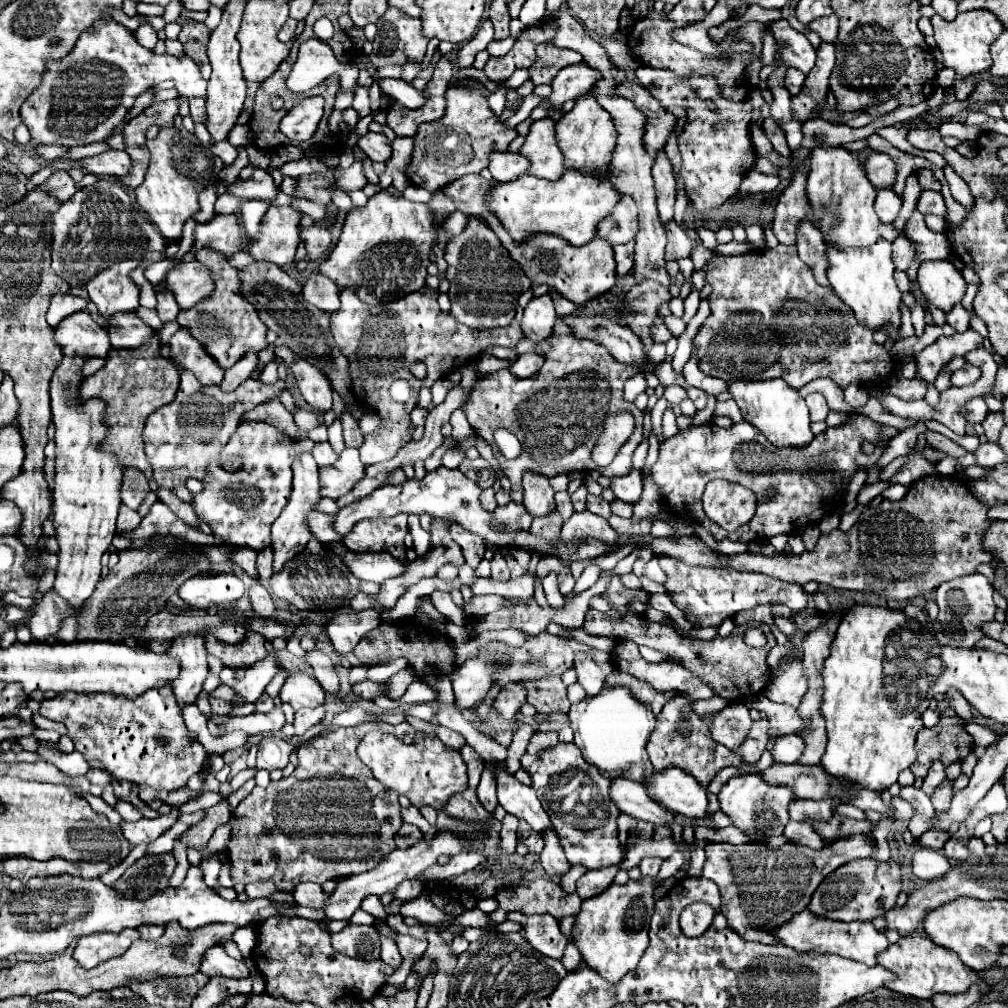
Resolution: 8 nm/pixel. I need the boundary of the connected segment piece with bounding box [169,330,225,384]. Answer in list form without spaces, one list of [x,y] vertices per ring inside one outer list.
[[[177,330],[169,340],[169,348],[171,360],[181,364],[183,370],[189,370],[201,384],[219,384],[223,380],[225,372],[187,330]]]

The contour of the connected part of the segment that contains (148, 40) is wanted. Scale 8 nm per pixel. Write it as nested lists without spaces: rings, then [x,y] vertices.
[[[139,16],[139,20],[141,20],[141,24],[139,24],[139,28],[137,28],[137,32],[135,32],[135,36],[137,36],[137,42],[141,44],[141,46],[145,46],[145,48],[149,48],[149,50],[153,50],[155,48],[155,44],[157,44],[157,32],[153,30],[153,26],[145,20],[145,16]]]

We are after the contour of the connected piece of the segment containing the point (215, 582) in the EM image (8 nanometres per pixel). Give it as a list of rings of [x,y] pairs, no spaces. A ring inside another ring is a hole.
[[[219,574],[213,578],[189,578],[181,588],[179,596],[191,606],[205,610],[215,604],[233,604],[245,594],[245,584],[235,574]]]

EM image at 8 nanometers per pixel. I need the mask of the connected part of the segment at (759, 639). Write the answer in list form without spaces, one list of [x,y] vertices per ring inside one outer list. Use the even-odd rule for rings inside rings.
[[[747,628],[745,642],[749,646],[763,646],[763,644],[767,644],[767,638],[765,638],[765,634],[763,634],[761,628]]]

